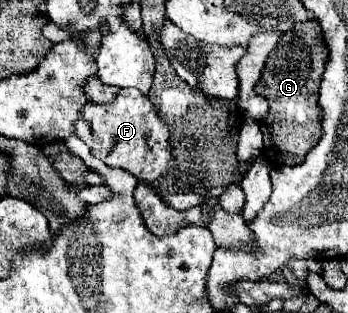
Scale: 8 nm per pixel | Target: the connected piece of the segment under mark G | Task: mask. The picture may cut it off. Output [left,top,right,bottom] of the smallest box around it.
[254,19,328,165]

